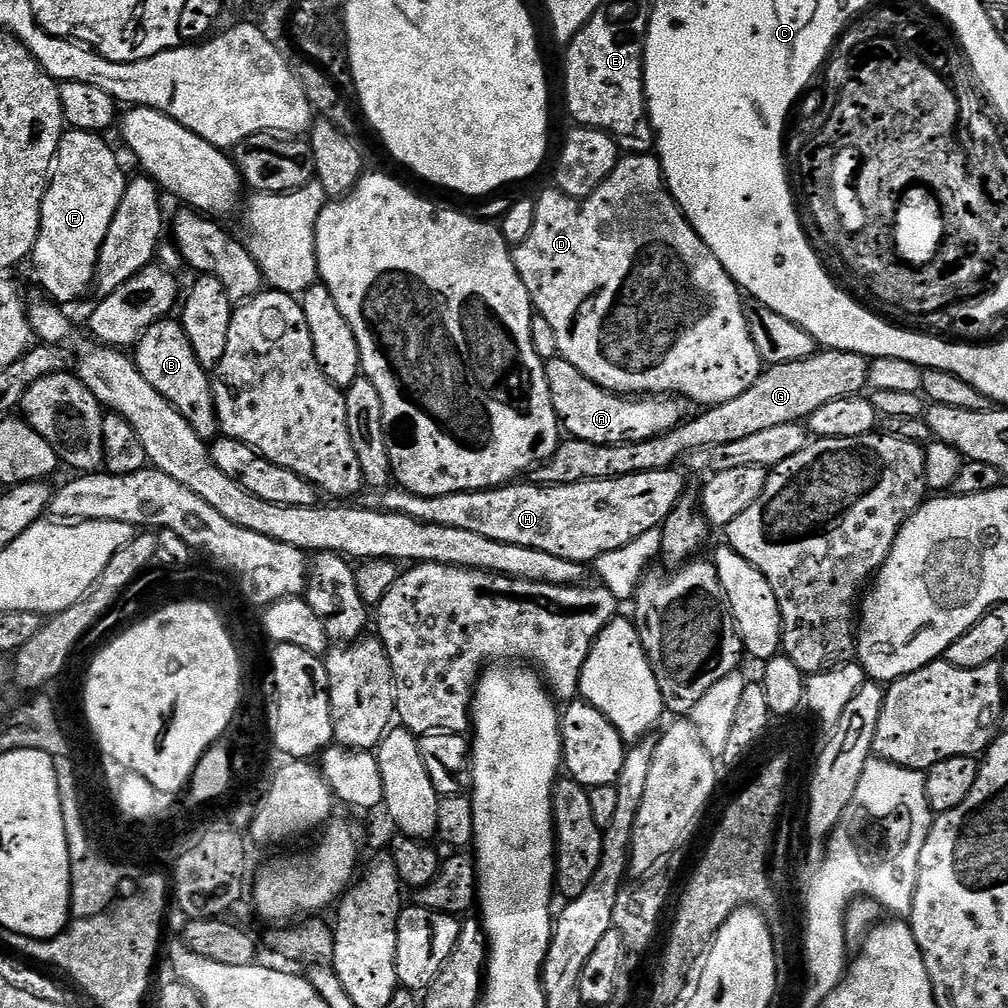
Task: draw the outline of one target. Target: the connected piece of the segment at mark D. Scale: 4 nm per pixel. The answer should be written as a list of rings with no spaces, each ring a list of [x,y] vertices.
[[[621,155],[620,161],[614,166],[612,173],[584,200],[575,200],[573,196],[568,196],[559,190],[551,191],[552,192],[544,192],[541,196],[537,195],[535,197],[536,213],[534,214],[534,226],[530,230],[530,238],[526,238],[526,242],[515,245],[512,257],[516,263],[518,274],[530,294],[533,309],[535,309],[542,318],[546,318],[546,322],[550,322],[550,327],[554,329],[554,338],[558,338],[558,350],[560,351],[562,359],[570,362],[570,366],[578,366],[578,370],[582,370],[582,374],[586,374],[586,378],[590,378],[590,382],[594,382],[598,387],[606,389],[607,392],[615,392],[617,394],[675,394],[677,397],[683,398],[693,405],[700,404],[696,406],[711,406],[721,404],[722,402],[730,402],[730,398],[738,398],[738,394],[743,394],[745,390],[750,390],[750,386],[754,386],[754,382],[760,377],[766,365],[758,354],[758,346],[754,346],[754,338],[750,338],[750,330],[748,329],[748,323],[746,322],[746,316],[744,314],[746,307],[745,297],[742,295],[741,288],[732,281],[730,274],[722,266],[722,262],[718,262],[718,258],[714,258],[714,254],[708,249],[706,242],[702,242],[699,234],[692,229],[692,223],[685,218],[684,212],[677,206],[676,199],[672,197],[671,192],[668,191],[664,183],[664,172],[661,170],[659,159],[657,159],[655,155]]]

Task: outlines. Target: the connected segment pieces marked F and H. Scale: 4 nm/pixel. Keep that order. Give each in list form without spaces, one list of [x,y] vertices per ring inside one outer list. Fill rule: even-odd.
[[[65,131],[42,202],[40,233],[32,248],[30,264],[36,267],[36,276],[52,295],[49,297],[64,306],[93,287],[106,230],[110,230],[118,202],[122,202],[126,175],[104,139],[95,132]]]
[[[675,467],[630,474],[613,480],[587,480],[577,484],[553,484],[545,486],[535,482],[520,484],[513,482],[498,488],[485,488],[483,492],[455,492],[445,496],[419,496],[399,486],[389,486],[374,500],[375,507],[382,512],[406,514],[418,522],[452,526],[458,530],[474,530],[482,538],[494,538],[494,542],[506,542],[514,546],[526,546],[534,550],[546,550],[558,558],[573,560],[582,565],[595,562],[600,555],[617,551],[648,530],[659,529],[686,494],[683,471]]]

